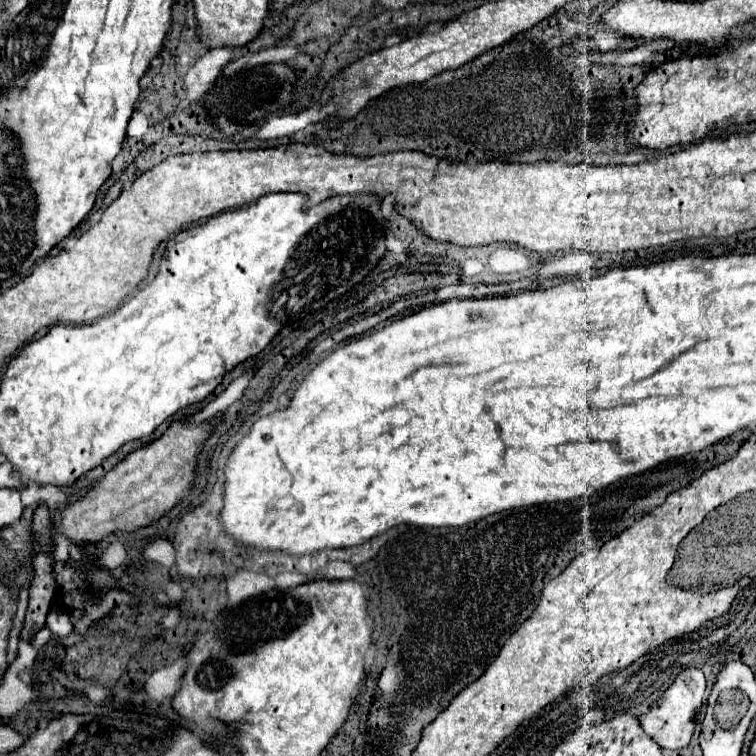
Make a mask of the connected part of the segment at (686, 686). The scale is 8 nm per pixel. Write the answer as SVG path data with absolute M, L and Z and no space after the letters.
M685 669L677 675L677 679L667 687L667 691L651 703L649 711L645 715L639 715L639 723L651 739L659 743L663 749L681 749L687 747L691 737L693 737L693 727L695 727L695 713L703 705L703 695L705 695L705 675L701 669Z

